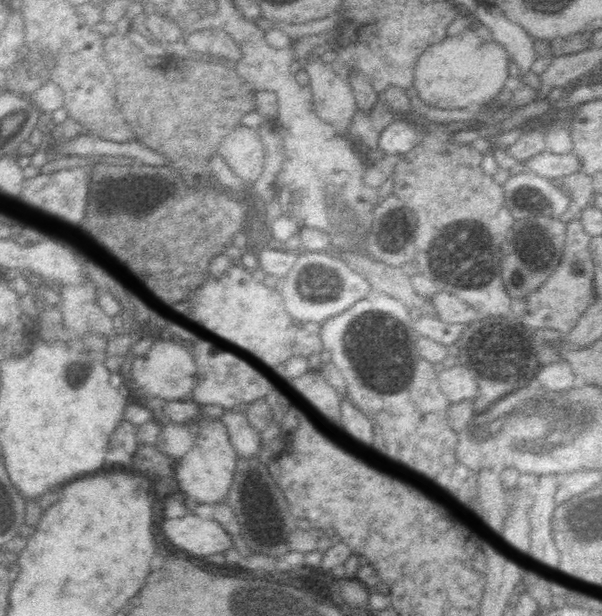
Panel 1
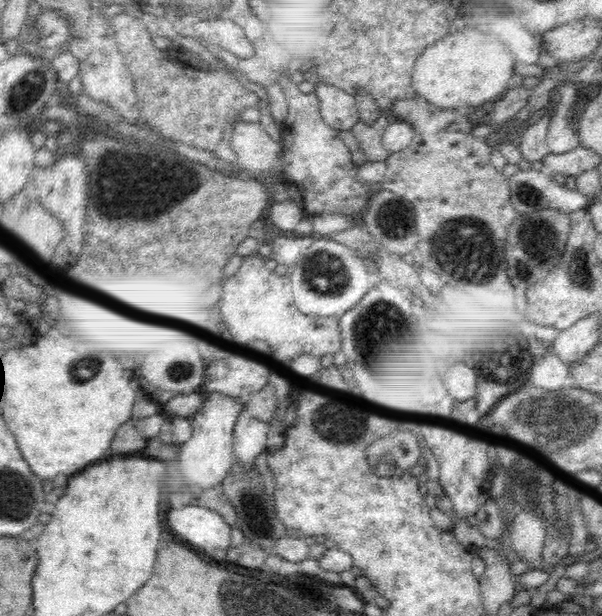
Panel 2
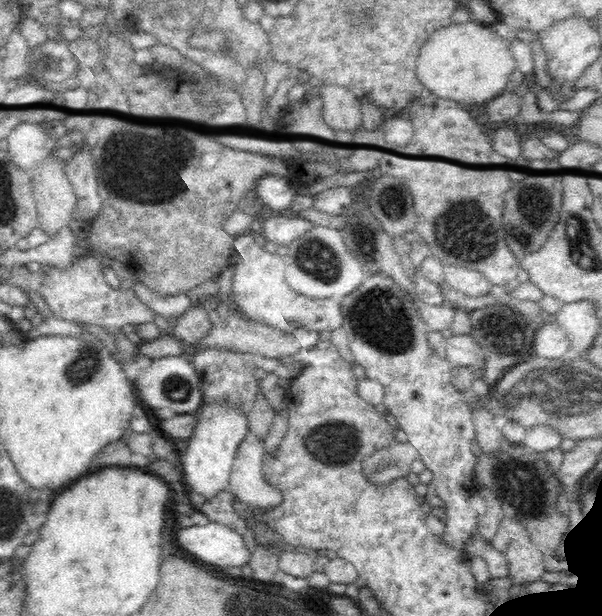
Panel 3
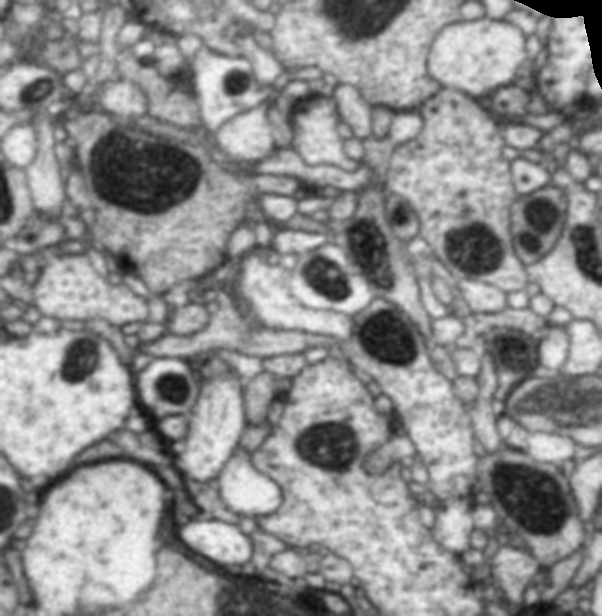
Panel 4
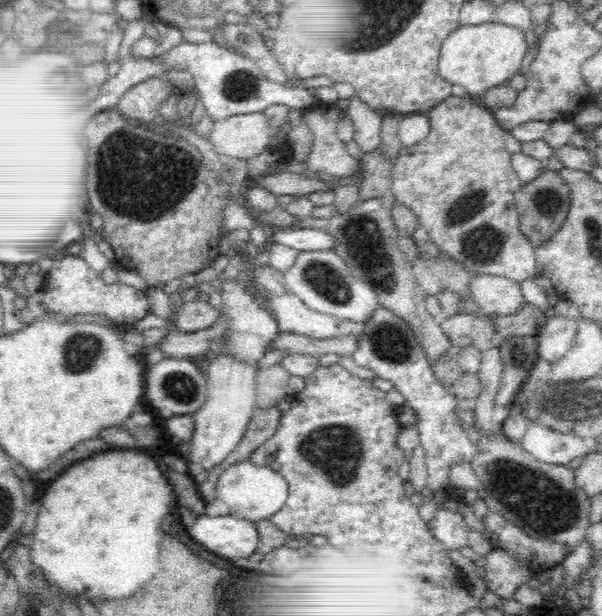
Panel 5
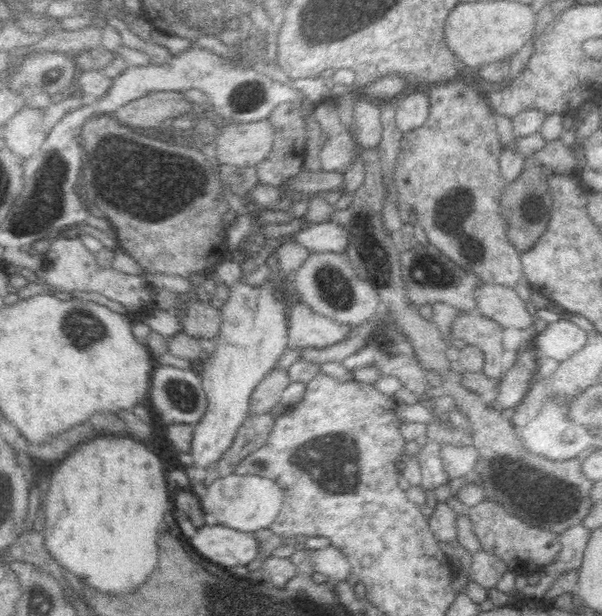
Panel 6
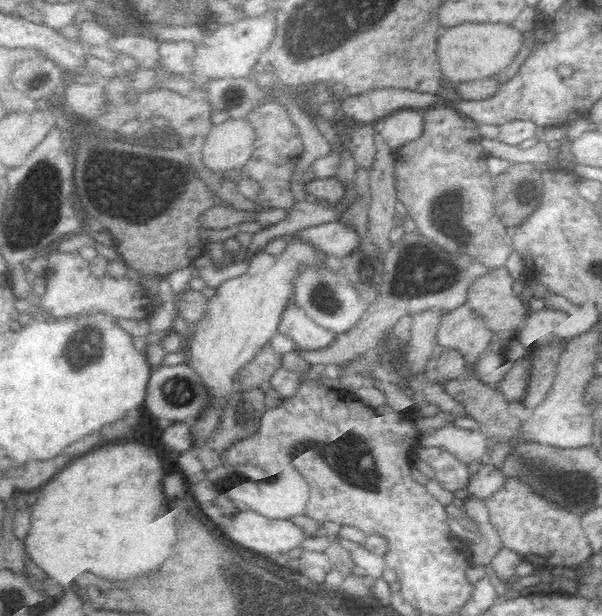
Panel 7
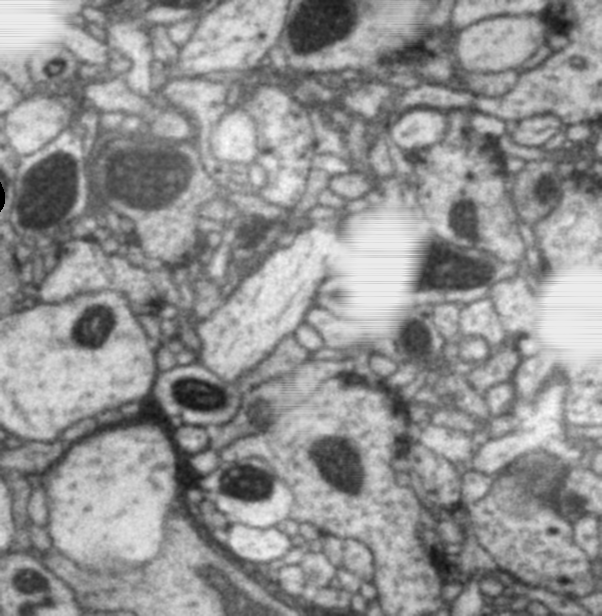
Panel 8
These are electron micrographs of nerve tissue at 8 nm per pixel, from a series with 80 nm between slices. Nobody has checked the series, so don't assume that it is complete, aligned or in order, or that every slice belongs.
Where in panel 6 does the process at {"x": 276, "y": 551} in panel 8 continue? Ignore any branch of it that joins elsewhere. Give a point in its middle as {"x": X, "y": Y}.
{"x": 227, "y": 547}

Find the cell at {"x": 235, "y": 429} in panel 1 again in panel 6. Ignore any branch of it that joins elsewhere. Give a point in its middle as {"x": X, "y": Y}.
{"x": 249, "y": 503}

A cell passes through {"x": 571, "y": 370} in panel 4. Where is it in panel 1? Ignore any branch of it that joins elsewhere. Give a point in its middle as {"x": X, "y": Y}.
{"x": 598, "y": 322}

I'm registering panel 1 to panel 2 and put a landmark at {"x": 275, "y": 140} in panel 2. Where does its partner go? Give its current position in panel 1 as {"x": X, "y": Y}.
{"x": 268, "y": 143}

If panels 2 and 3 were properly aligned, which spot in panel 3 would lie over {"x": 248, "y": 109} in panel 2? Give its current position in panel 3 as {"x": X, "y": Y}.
{"x": 237, "y": 115}

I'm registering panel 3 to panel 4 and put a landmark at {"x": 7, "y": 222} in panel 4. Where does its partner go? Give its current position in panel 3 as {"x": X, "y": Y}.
{"x": 14, "y": 220}

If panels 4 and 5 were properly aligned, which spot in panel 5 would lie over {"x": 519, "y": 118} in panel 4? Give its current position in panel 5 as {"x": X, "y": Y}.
{"x": 517, "y": 117}

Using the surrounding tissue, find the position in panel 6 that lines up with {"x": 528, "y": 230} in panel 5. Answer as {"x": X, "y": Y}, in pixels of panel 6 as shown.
{"x": 512, "y": 245}

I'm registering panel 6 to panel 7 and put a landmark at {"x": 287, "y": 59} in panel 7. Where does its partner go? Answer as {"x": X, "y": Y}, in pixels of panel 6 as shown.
{"x": 301, "y": 51}

